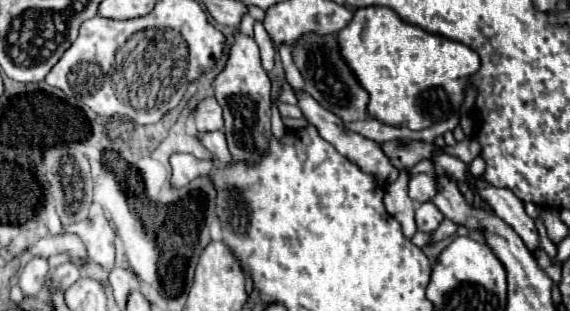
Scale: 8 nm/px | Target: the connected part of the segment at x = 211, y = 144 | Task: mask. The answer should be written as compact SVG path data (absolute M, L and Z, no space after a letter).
M204 131L204 133L198 133L196 137L222 163L222 167L230 167L232 157L226 147L226 139L224 139L222 131Z

